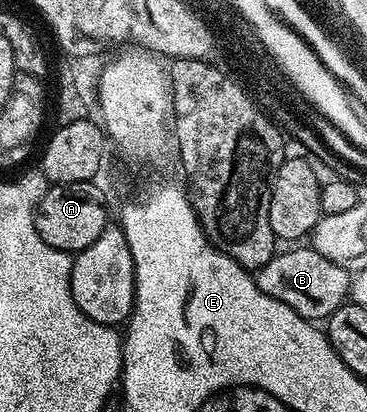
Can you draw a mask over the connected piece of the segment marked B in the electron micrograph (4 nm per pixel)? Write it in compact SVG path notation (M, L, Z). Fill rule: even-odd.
M300 244L295 248L284 249L277 252L265 266L255 271L254 277L258 288L262 288L266 296L274 296L274 300L282 300L282 304L294 308L294 312L309 320L326 320L339 306L349 301L349 271L326 260L326 256L322 256L307 245Z

